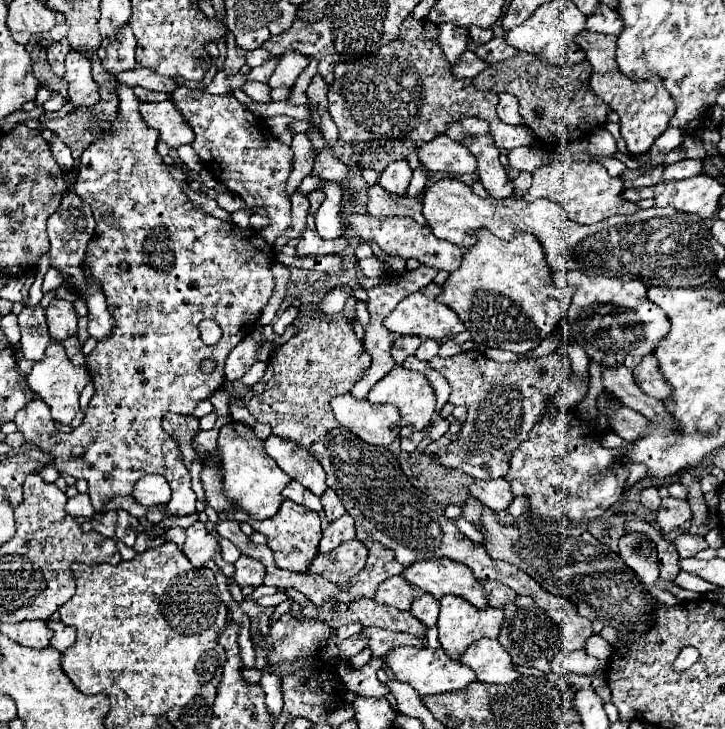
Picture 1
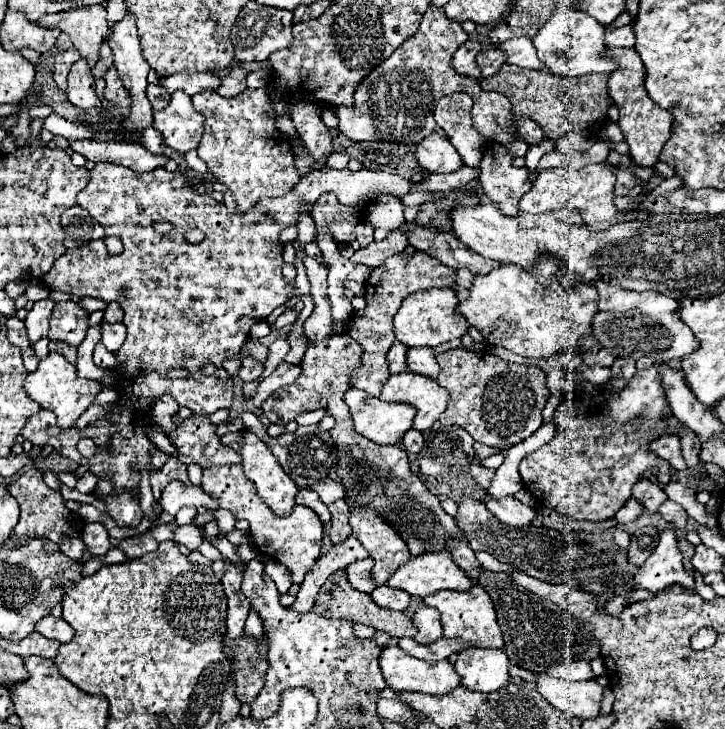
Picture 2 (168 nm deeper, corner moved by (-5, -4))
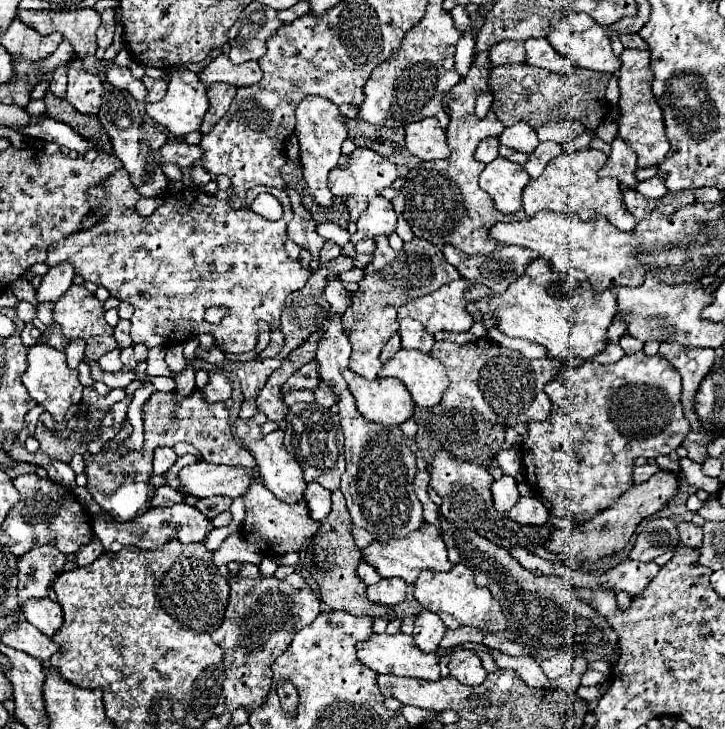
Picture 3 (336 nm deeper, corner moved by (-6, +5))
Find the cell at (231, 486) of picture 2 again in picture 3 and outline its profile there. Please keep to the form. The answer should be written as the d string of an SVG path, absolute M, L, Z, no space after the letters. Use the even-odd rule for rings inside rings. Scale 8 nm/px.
M261 481L249 487L249 491L243 495L243 501L245 501L245 521L243 521L241 533L249 543L255 543L265 557L277 557L277 555L285 555L291 551L299 551L303 539L313 537L319 529L319 523L309 517L307 503L303 499L293 505L283 503L275 499L261 485Z

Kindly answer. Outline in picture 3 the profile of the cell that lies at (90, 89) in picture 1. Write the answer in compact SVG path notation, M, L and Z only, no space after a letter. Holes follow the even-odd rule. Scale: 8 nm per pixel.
M73 59L67 65L67 101L83 115L97 115L101 107L101 97L105 93L103 81L83 69L81 59Z

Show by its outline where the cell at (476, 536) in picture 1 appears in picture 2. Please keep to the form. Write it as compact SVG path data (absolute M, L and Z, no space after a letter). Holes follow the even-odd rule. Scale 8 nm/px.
M484 551L475 552L475 556L480 564L491 572L505 572L510 573L514 570L518 570L514 568L514 566L510 566L509 564L504 564L496 560L492 555L488 554Z

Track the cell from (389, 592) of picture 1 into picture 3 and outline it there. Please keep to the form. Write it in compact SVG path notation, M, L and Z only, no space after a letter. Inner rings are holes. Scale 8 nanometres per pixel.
M381 579L379 583L367 587L367 599L387 607L401 603L405 599L405 593L407 593L407 585L401 579Z

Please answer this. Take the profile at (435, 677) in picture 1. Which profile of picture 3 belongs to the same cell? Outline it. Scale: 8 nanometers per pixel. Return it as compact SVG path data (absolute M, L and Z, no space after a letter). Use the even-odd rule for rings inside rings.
M395 633L395 635L375 635L363 643L357 645L357 657L363 665L367 665L369 669L377 671L377 673L389 673L389 675L397 675L397 677L417 677L417 679L427 679L427 681L435 681L439 679L439 663L435 653L421 653L421 649L415 645L413 635L405 635L405 633Z

